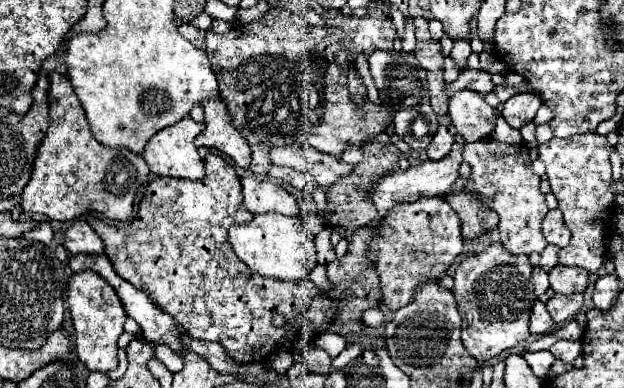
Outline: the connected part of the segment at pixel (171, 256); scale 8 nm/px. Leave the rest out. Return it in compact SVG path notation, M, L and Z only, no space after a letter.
M208 153L204 157L204 167L206 177L202 181L154 177L146 187L140 209L132 223L110 225L108 219L100 219L98 215L88 215L86 221L102 237L104 253L110 259L114 271L136 289L144 291L158 309L172 315L176 323L180 323L188 331L190 337L220 343L226 353L238 363L264 361L272 355L272 325L278 329L282 329L284 323L298 329L302 329L304 325L306 333L316 333L316 327L306 321L302 313L308 309L318 287L308 277L300 281L276 281L262 277L248 269L246 263L242 263L234 255L232 245L228 243L228 227L234 223L248 223L254 215L244 207L238 175L224 157Z

